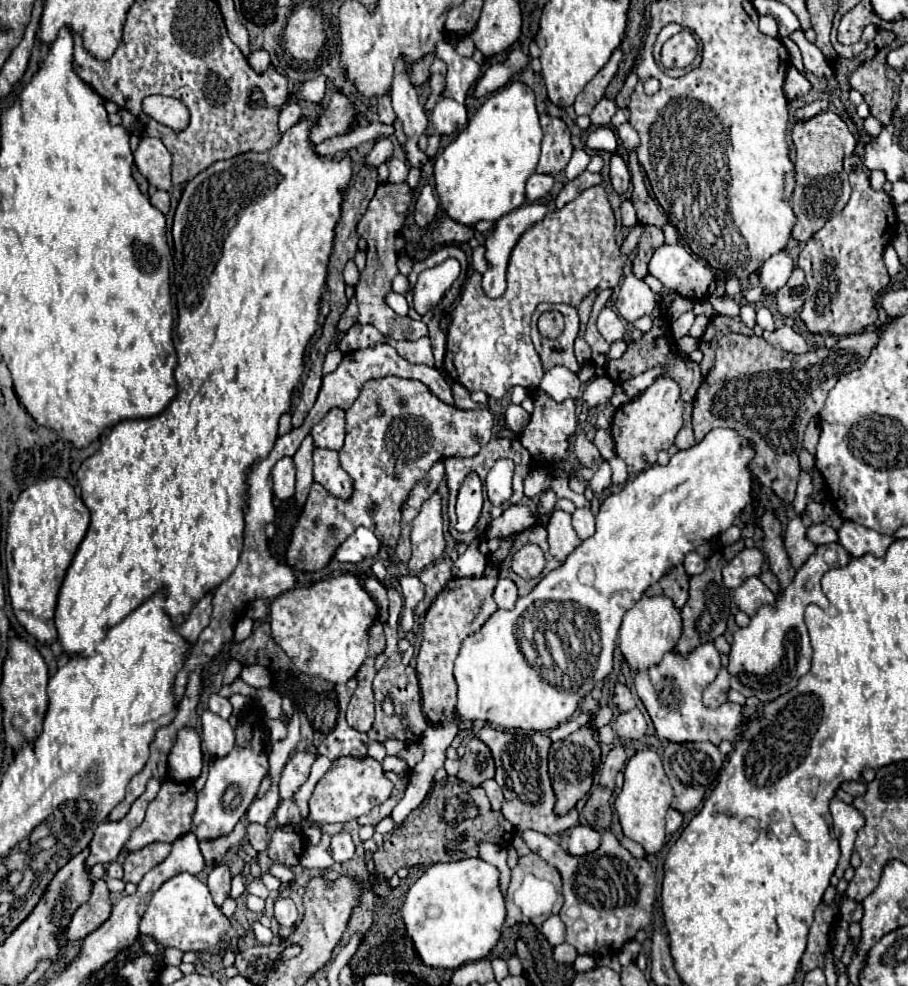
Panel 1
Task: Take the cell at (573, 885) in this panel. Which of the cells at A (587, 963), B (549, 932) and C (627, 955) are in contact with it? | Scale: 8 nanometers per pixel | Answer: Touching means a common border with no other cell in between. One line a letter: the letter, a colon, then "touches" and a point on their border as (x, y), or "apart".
A: touches (588, 955)
B: touches (564, 925)
C: touches (625, 943)

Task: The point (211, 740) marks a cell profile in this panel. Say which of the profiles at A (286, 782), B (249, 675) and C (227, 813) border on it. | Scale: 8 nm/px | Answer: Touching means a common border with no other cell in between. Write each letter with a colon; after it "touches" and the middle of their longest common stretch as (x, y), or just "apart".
A: apart
B: apart
C: touches (232, 748)

